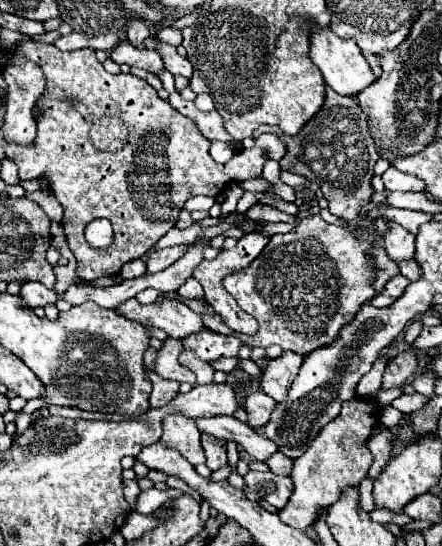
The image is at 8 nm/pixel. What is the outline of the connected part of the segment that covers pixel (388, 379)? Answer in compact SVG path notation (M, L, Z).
M411 346L410 350L391 359L383 374L381 390L401 388L415 374L418 365L417 352L418 349Z

